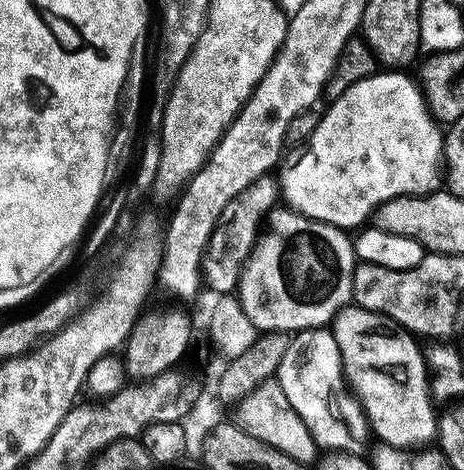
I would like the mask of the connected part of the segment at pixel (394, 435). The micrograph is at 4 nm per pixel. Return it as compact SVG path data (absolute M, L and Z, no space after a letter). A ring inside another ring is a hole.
M349 304L344 307L343 310L337 312L336 317L332 319L330 323L330 329L334 340L338 344L338 352L340 353L340 359L344 365L344 376L352 391L356 395L357 402L360 403L360 407L364 409L364 416L368 419L368 424L373 435L376 434L380 437L379 441L386 446L399 446L401 448L424 448L429 445L428 442L437 437L438 434L438 410L434 405L434 399L432 396L432 391L430 389L430 375L428 373L428 367L426 365L426 354L422 349L420 350L421 343L417 341L413 335L409 334L403 326L399 326L394 320L390 320L384 314L379 314L378 312L370 312L366 308L355 304Z

